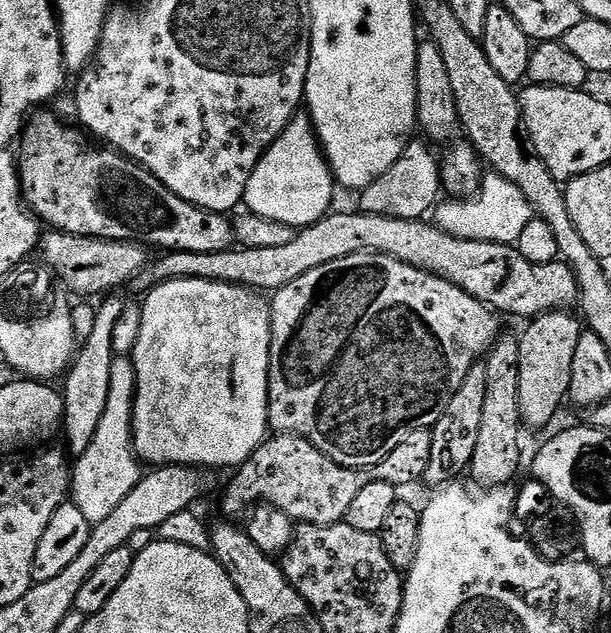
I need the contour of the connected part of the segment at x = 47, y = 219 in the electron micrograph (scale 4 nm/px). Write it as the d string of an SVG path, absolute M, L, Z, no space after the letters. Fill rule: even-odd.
M37 110L28 117L19 137L19 175L21 195L30 212L42 225L58 232L103 238L104 240L130 240L150 249L171 252L206 252L215 254L234 247L233 220L224 212L208 212L196 208L191 202L183 202L159 178L155 178L141 164L108 146L89 148L90 141L84 131L64 124L49 110Z

